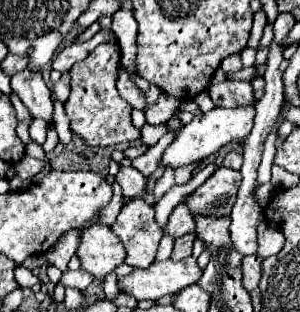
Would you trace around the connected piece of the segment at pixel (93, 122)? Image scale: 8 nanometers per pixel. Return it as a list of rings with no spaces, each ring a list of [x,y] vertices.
[[[106,42],[94,48],[84,60],[70,68],[70,96],[64,104],[72,124],[72,132],[82,136],[90,146],[116,146],[122,142],[134,142],[140,138],[140,130],[132,124],[132,106],[120,98],[116,90],[118,80],[120,46]]]

